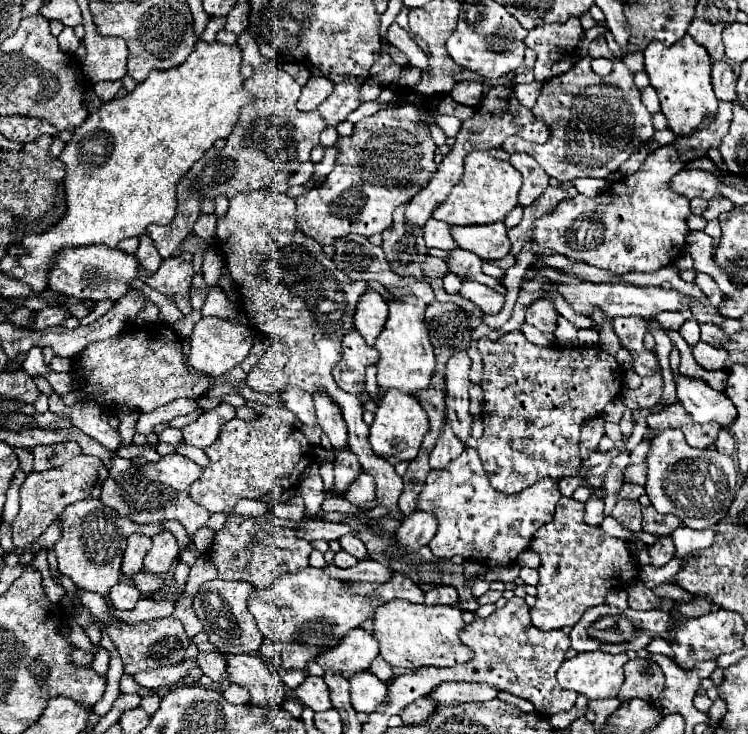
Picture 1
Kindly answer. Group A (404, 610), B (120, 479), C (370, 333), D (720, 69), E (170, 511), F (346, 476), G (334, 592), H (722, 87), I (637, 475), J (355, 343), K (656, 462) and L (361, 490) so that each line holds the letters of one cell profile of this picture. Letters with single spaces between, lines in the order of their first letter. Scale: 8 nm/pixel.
A
B E
C
D H
F
G
I
J
K
L

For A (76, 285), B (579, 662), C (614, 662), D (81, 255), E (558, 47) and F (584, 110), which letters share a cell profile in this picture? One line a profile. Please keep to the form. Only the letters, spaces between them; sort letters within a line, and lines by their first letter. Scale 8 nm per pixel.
A D
B C
E
F

